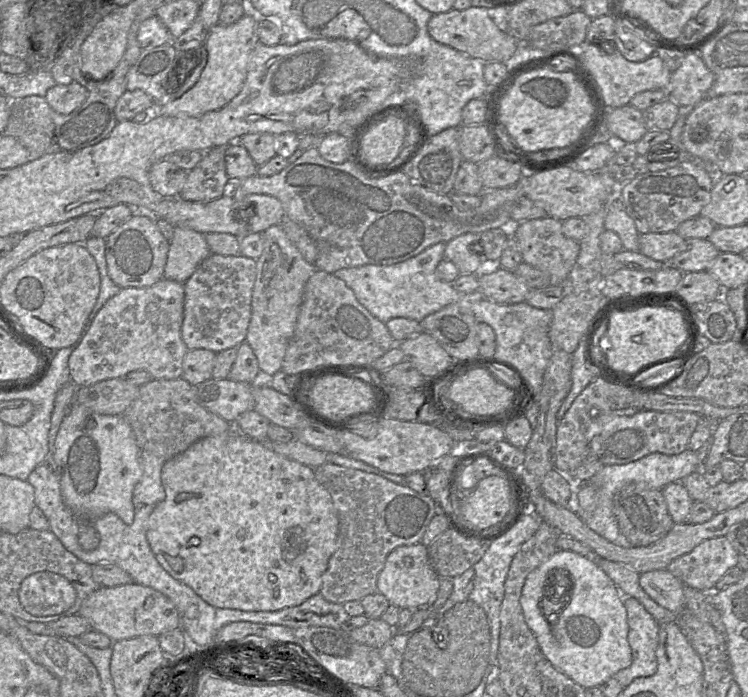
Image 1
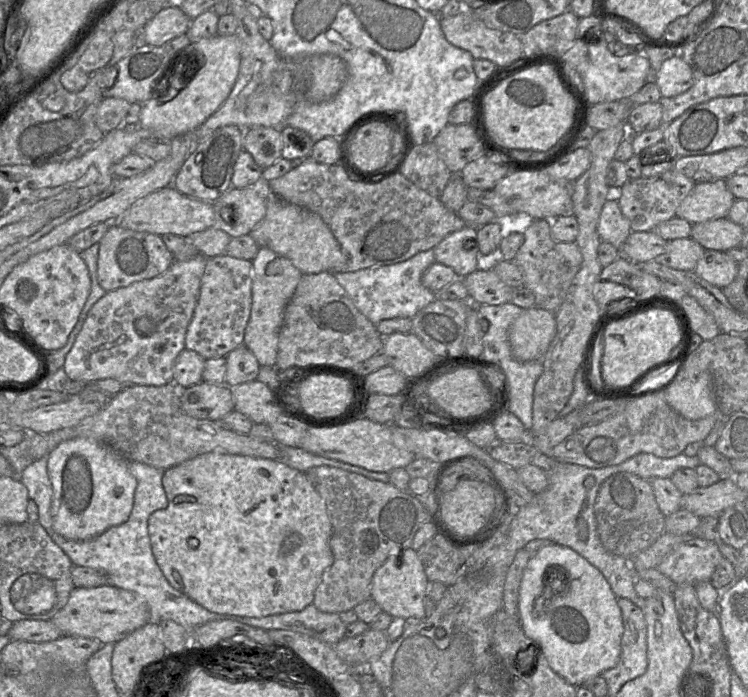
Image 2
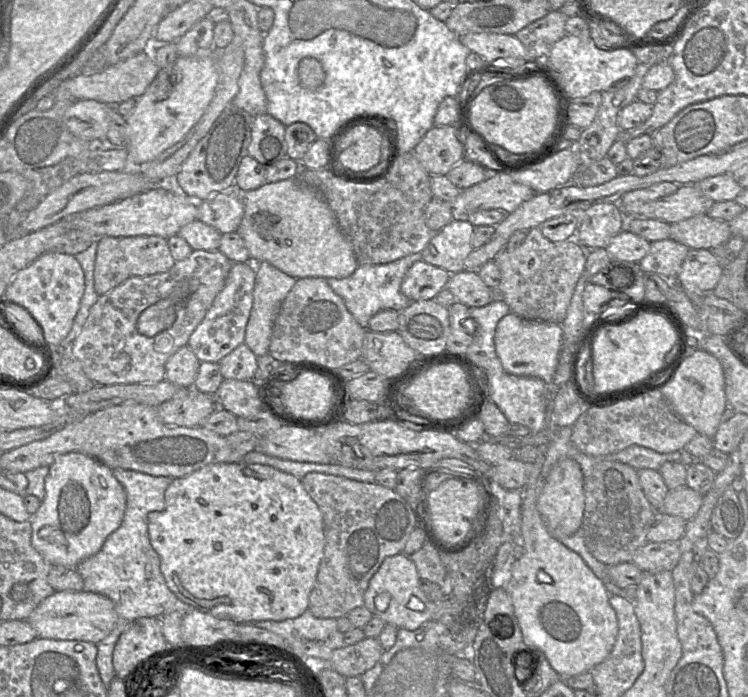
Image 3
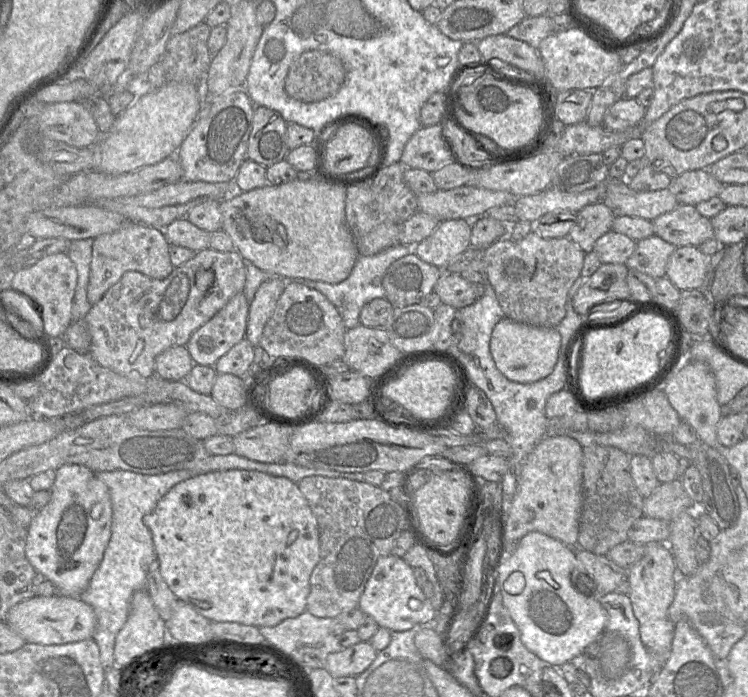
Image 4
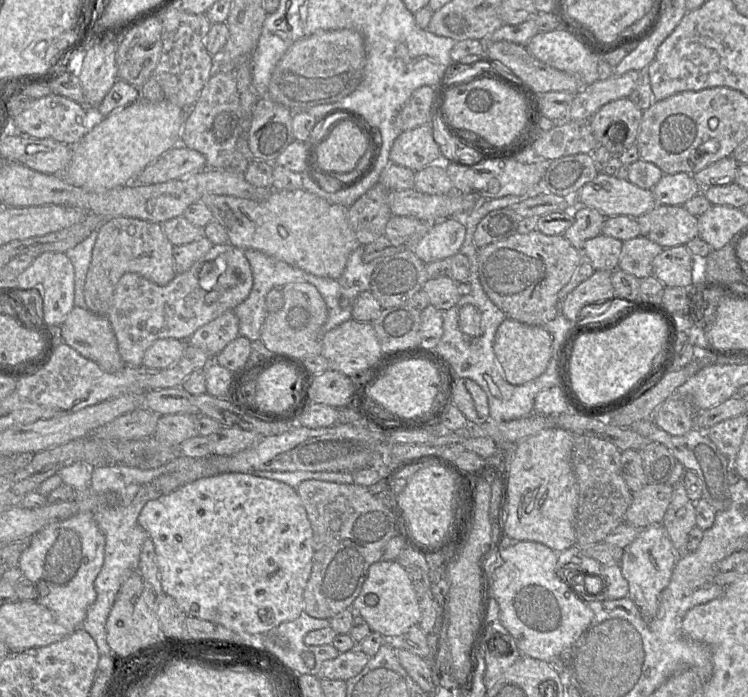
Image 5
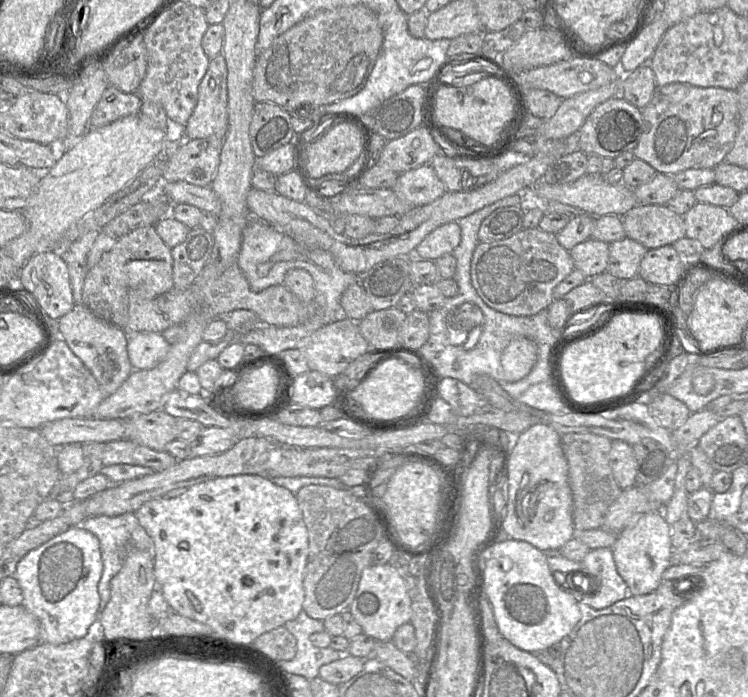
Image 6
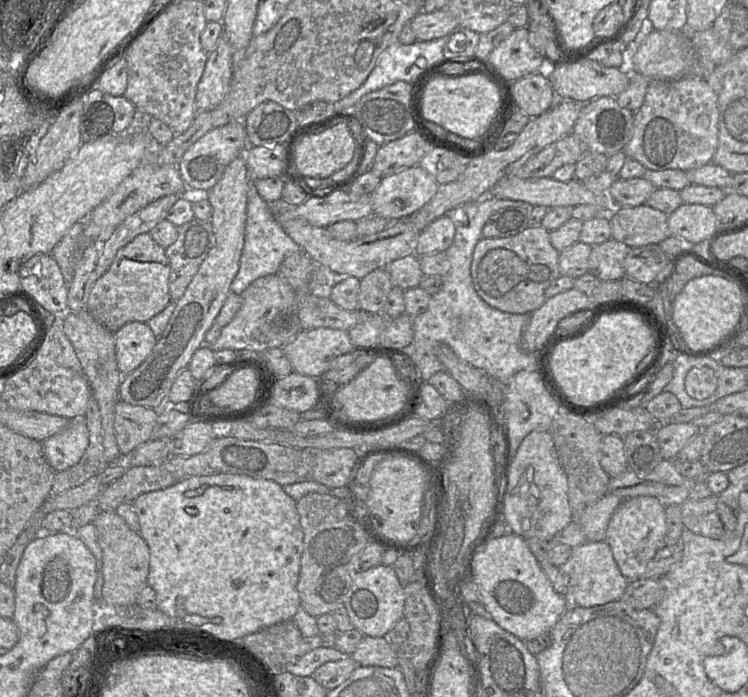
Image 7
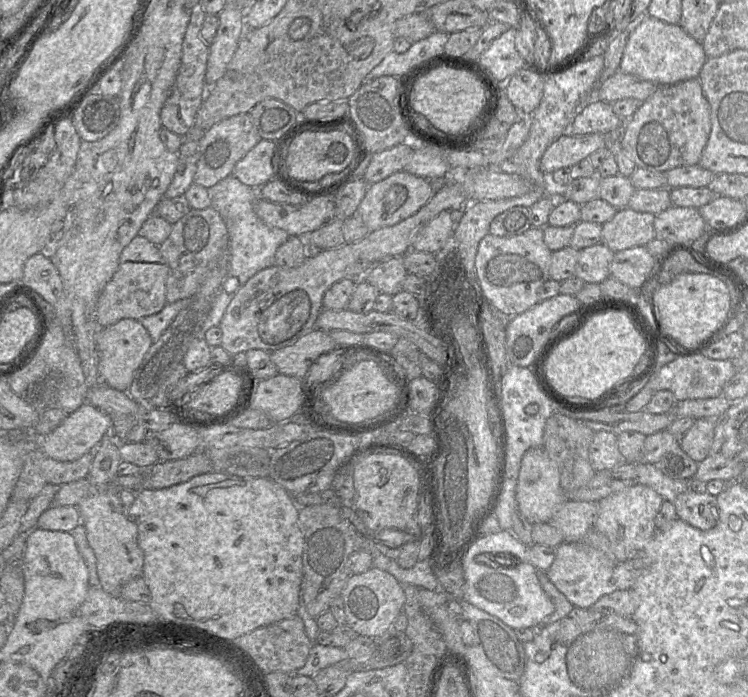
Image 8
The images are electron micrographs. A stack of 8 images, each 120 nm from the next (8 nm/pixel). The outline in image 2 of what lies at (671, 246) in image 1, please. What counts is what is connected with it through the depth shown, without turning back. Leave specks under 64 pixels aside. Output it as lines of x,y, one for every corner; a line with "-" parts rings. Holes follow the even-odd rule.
654,231
631,232
621,248
621,256
635,264
643,264
663,254
667,243

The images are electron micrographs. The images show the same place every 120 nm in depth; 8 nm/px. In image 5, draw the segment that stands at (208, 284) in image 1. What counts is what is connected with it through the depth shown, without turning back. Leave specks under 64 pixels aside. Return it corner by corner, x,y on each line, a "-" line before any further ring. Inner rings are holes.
228,310
197,329
186,342
191,346
204,350
214,358
238,336
238,318
233,310

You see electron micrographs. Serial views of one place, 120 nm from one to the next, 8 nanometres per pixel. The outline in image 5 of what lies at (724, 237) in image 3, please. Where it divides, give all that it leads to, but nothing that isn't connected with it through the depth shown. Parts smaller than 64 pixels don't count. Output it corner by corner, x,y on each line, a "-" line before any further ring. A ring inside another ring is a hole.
656,205
635,218
643,236
663,249
688,242
699,236
698,219
683,206

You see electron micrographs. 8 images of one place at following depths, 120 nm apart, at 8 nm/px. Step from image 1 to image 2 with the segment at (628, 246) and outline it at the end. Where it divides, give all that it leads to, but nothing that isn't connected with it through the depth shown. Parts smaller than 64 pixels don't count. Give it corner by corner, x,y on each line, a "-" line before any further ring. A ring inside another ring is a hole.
612,195
604,204
597,233
603,242
608,242
620,250
631,233
629,220
622,214
616,195

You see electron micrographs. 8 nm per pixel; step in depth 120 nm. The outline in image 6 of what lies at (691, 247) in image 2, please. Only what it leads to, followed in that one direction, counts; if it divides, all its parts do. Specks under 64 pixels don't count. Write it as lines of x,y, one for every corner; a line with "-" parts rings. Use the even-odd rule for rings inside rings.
628,237
609,244
609,259
606,271
619,279
638,276
640,263
648,249

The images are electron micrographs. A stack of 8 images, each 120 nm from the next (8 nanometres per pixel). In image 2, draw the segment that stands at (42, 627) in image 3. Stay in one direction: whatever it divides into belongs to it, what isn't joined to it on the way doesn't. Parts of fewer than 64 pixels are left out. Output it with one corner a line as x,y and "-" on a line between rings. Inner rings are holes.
112,585
92,588
74,587
65,606
51,621
63,636
97,639
102,644
115,643
151,621
149,607
139,594

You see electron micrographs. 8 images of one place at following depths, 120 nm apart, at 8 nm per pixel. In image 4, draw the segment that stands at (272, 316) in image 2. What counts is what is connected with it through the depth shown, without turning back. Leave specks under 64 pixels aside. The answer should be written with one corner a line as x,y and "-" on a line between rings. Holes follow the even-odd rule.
273,277
259,286
249,305
245,335
245,339
253,347
260,346
264,327
272,316
285,287
286,280
282,277

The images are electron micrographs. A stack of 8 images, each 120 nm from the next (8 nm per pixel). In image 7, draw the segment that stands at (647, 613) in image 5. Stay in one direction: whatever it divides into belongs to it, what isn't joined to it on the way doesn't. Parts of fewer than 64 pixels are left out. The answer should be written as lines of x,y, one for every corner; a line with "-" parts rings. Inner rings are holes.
652,496
623,499
609,521
605,541
609,544
613,557
628,582
639,579
648,562
667,543
665,506

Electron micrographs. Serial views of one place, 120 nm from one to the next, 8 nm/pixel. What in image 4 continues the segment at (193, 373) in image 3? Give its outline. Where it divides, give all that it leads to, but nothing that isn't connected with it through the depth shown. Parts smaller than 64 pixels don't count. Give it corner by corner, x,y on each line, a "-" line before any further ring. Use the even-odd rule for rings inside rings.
174,346
157,355
154,371
158,377
168,381
185,381
193,366
186,346

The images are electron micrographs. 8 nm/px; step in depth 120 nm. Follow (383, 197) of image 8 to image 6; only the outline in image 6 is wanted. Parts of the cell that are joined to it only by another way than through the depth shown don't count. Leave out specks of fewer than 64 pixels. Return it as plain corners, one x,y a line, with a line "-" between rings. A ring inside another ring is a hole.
430,164
399,174
392,190
411,207
432,203
447,191

